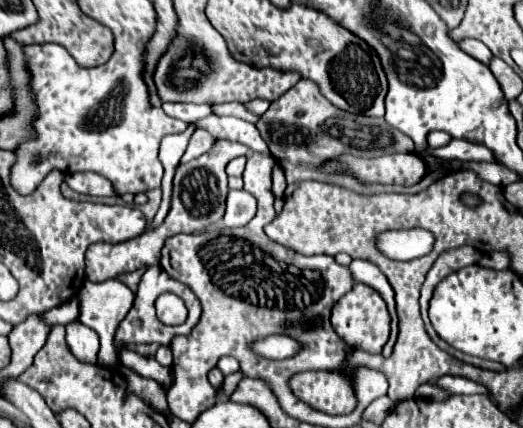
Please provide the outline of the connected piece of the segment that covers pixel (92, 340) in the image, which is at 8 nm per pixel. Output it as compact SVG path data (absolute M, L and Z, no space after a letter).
M78 321L68 323L66 325L66 341L68 341L70 351L80 361L96 363L96 355L98 355L98 335L92 329L80 325Z

